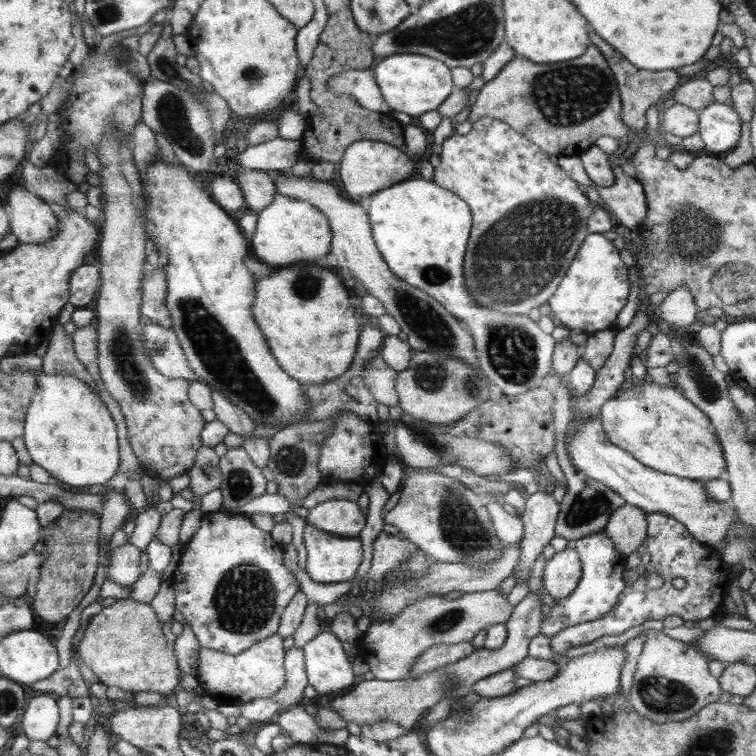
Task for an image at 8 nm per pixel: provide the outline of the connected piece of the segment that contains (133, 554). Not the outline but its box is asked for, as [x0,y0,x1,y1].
[107,542,140,586]

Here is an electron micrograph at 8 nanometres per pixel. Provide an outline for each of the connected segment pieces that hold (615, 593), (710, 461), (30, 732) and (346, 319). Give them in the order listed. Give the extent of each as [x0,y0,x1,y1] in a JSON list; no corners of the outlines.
[[540,531,627,638],[600,380,726,481],[22,695,58,742],[252,264,359,386]]

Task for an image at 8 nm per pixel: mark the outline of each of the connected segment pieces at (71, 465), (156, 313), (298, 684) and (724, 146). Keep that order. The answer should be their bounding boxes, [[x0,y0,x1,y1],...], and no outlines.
[[24,371,120,488],[140,267,171,328],[272,648,309,708],[699,101,741,154]]

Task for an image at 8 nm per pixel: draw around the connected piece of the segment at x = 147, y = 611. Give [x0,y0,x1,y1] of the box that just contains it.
[77,598,181,696]

